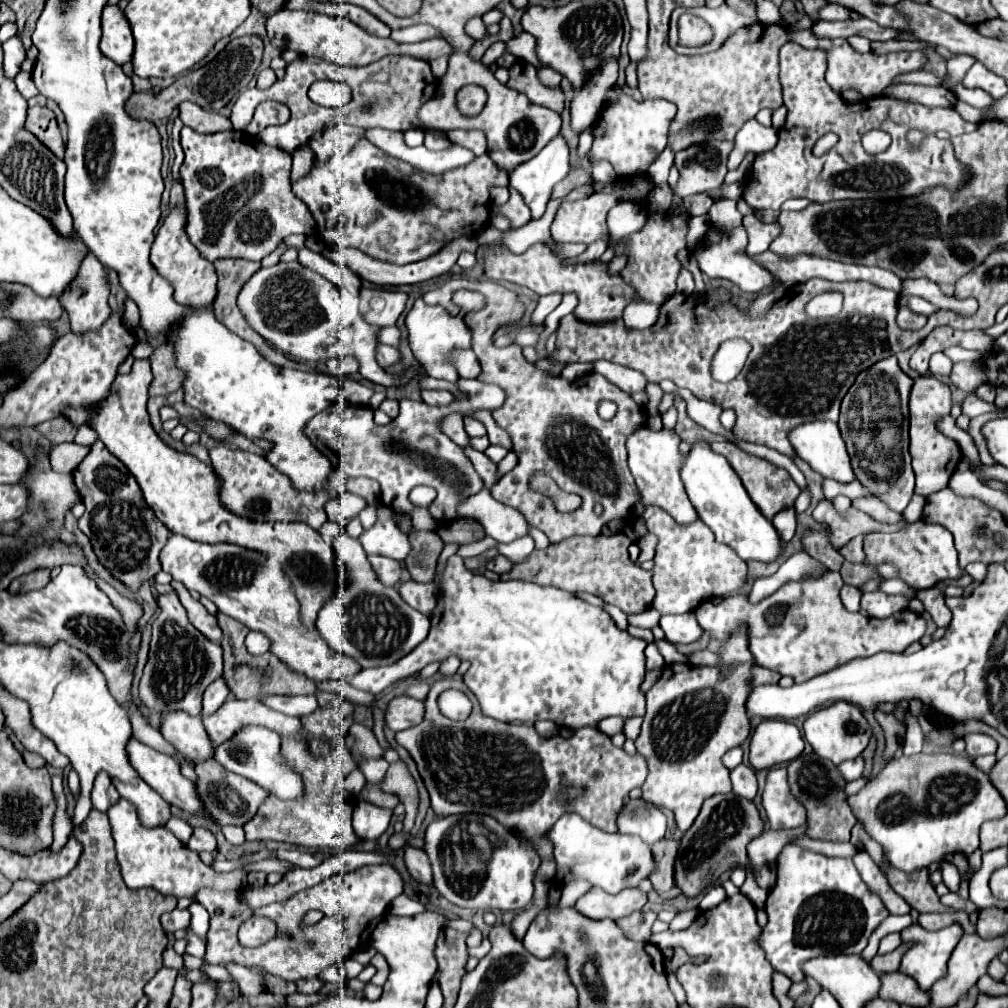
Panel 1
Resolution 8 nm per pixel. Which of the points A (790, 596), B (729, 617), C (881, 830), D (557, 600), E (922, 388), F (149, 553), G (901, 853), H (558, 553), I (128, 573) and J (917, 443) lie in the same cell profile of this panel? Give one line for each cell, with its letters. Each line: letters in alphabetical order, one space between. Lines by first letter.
A B
C G
D
E J
F I
H

